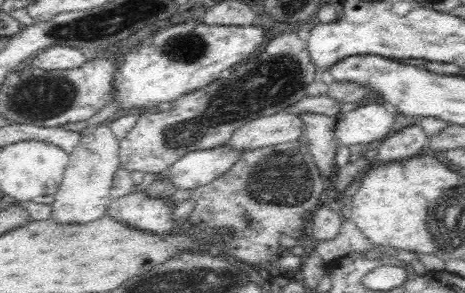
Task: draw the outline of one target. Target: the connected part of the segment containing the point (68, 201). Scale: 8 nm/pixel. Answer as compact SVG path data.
M106 122L99 124L90 135L81 136L70 154L54 203L50 205L52 215L49 219L62 225L85 225L105 217L113 200L112 180L120 167L119 143Z

